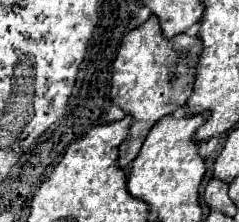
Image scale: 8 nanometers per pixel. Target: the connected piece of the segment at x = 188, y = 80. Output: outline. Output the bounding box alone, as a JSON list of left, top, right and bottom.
[110,17,202,169]

